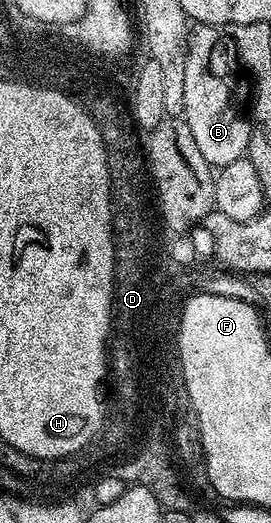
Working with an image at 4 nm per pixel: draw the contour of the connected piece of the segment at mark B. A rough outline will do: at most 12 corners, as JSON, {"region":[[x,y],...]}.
{"region":[[191,25],[184,117],[211,168],[246,157],[252,133],[210,57],[219,27]]}

